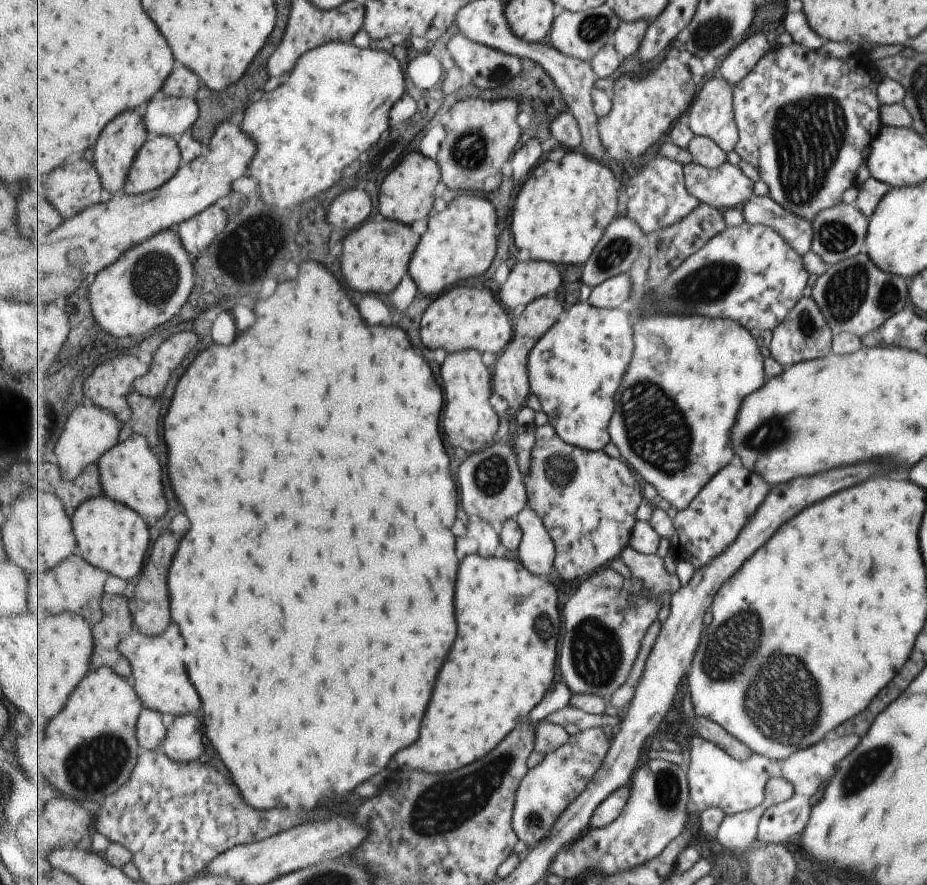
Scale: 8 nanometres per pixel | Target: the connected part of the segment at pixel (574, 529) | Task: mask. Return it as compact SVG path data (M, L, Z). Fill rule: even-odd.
M550 423L534 431L536 443L525 478L528 506L541 516L555 544L558 575L567 583L590 577L630 546L644 488L623 460L565 442Z

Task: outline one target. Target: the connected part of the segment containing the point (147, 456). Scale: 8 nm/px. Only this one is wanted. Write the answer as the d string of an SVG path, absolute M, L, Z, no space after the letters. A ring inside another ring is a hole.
M133 435L108 450L97 465L105 495L138 510L144 517L157 519L167 512L167 500L163 488L163 468L149 443L145 436Z

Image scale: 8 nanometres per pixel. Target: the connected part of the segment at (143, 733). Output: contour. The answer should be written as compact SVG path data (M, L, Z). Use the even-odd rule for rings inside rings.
M144 708L137 728L138 742L142 749L161 748L169 730L169 718L157 710Z

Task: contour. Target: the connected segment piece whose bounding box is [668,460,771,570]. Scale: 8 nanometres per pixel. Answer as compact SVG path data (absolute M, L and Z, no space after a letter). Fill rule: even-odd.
M733 460L716 474L688 508L676 514L675 534L668 554L677 562L691 563L695 570L710 565L739 540L747 522L761 510L759 506L767 498L769 490L771 486L767 482L763 482L757 474L751 474L745 466L739 466L739 460Z

